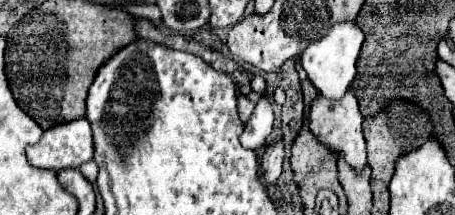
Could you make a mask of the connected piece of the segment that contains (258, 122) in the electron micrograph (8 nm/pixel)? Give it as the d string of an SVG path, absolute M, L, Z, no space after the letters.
M265 96L261 102L257 102L255 112L245 124L245 130L241 134L241 144L253 152L259 152L265 146L265 140L271 134L271 130L273 130L273 108Z

